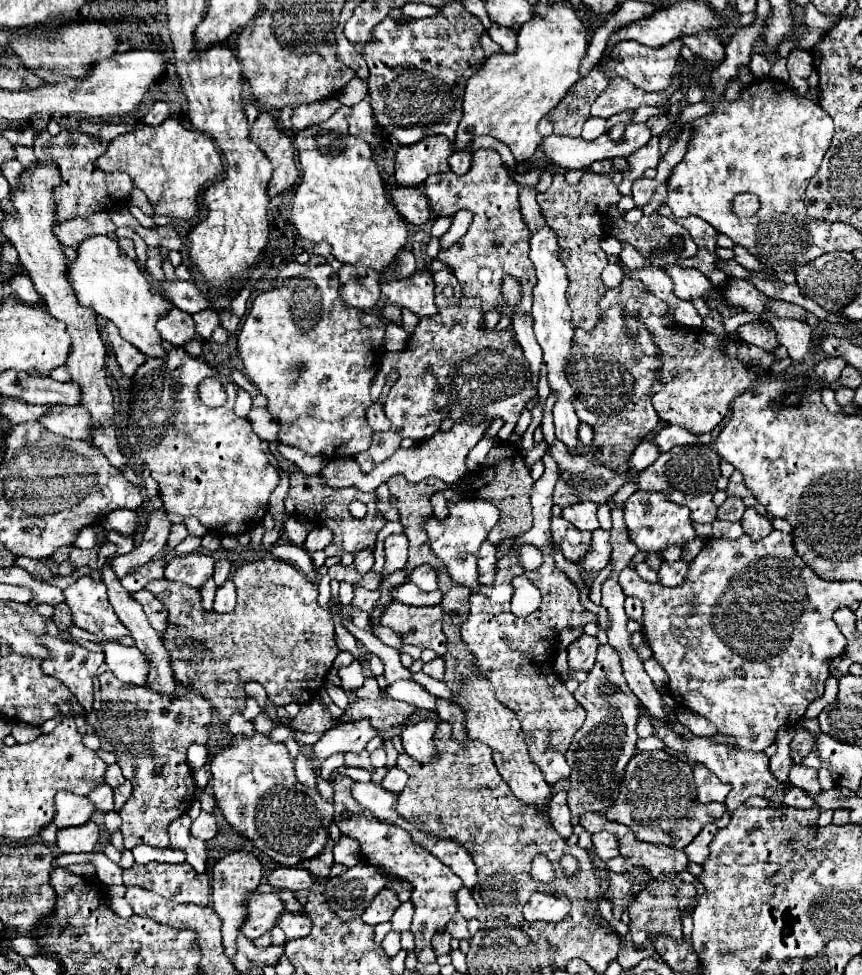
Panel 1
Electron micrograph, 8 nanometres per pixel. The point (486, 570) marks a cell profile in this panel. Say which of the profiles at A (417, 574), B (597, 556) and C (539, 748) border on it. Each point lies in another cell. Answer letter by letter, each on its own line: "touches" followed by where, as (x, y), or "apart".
A: apart
B: apart
C: touches (493, 576)

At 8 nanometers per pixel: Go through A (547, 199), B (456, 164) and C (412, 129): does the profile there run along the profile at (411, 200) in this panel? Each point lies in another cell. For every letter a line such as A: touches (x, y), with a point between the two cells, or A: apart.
A: apart
B: apart
C: apart

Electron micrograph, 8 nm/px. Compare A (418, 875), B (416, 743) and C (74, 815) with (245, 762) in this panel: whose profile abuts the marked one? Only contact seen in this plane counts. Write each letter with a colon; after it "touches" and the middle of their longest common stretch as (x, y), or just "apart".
A: touches (333, 810)
B: apart
C: apart

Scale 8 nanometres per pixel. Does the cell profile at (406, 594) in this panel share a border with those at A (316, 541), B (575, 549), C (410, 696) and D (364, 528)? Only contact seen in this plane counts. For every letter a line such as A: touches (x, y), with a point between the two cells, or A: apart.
A: apart
B: apart
C: apart
D: apart

